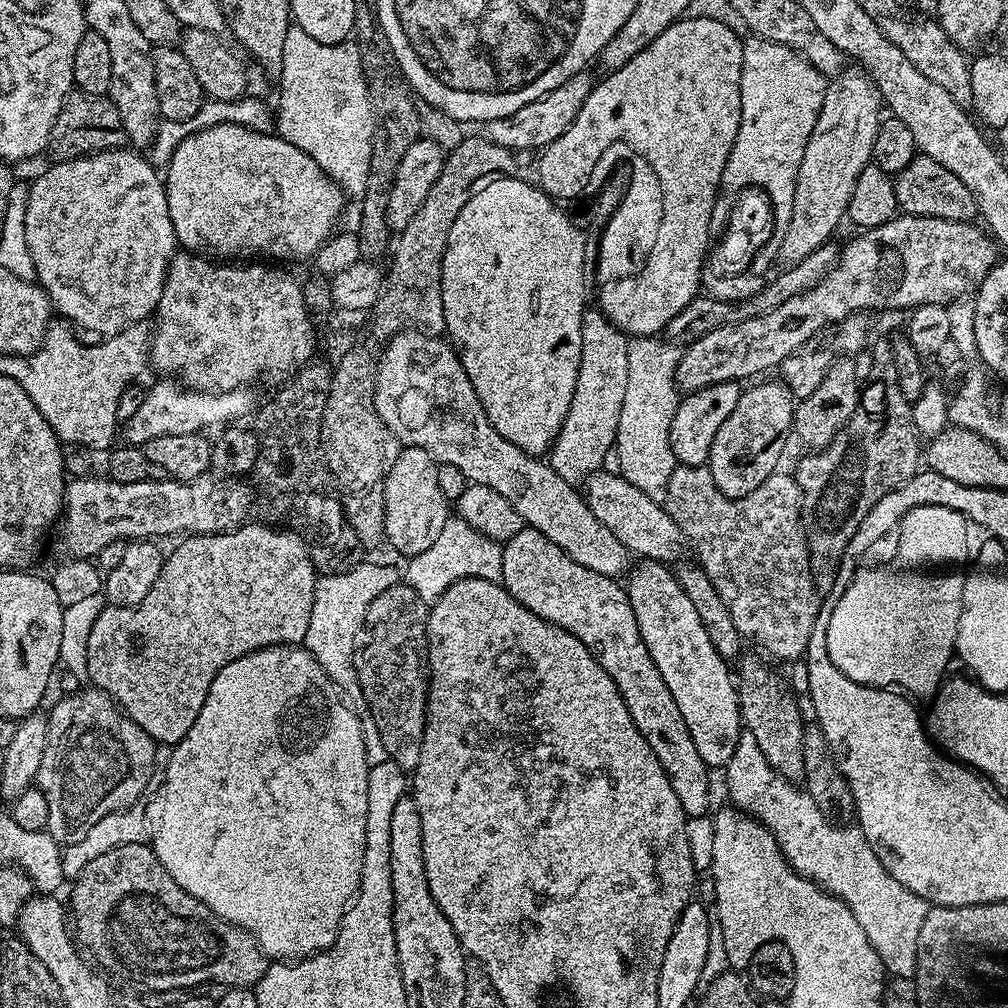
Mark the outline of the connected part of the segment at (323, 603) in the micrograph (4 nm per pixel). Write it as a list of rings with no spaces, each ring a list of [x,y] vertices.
[[[355,564],[350,570],[321,575],[316,581],[314,590],[314,606],[310,610],[310,626],[306,630],[303,647],[316,659],[318,666],[336,683],[345,701],[354,709],[360,718],[364,745],[369,765],[388,759],[386,746],[382,746],[382,738],[378,738],[378,730],[374,726],[374,718],[368,709],[366,698],[362,694],[362,686],[356,677],[356,667],[352,659],[356,649],[356,639],[362,630],[362,622],[366,618],[366,610],[382,590],[390,590],[390,586],[401,583],[402,576],[396,573],[392,564]]]

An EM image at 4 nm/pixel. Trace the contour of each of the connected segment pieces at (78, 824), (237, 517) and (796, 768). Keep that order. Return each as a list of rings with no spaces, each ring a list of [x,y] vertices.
[[[88,686],[85,692],[62,697],[50,711],[46,754],[42,754],[42,766],[35,783],[35,787],[40,788],[48,799],[50,833],[57,843],[67,846],[82,842],[82,838],[86,838],[86,830],[91,830],[95,824],[102,822],[106,814],[119,812],[121,808],[141,799],[145,795],[143,792],[147,793],[153,783],[152,775],[155,772],[157,775],[158,772],[156,751],[158,745],[150,738],[150,734],[146,734],[146,730],[142,730],[138,722],[129,718],[101,688]]]
[[[205,474],[193,480],[118,482],[101,476],[80,476],[67,481],[64,510],[58,521],[60,548],[65,557],[96,558],[104,546],[115,540],[131,542],[160,538],[156,536],[230,532],[245,523],[248,511],[251,513],[254,508],[254,488],[244,478]]]
[[[741,655],[740,678],[738,691],[740,701],[740,719],[743,727],[758,741],[762,754],[766,754],[766,762],[778,774],[793,782],[804,779],[804,763],[802,762],[802,738],[806,720],[800,717],[800,708],[792,697],[784,680],[768,664],[763,664],[756,656]]]

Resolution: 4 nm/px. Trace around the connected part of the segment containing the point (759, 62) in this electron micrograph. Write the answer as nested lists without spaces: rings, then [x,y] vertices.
[[[749,35],[744,40],[744,49],[742,50],[742,82],[740,89],[742,90],[742,118],[738,126],[738,138],[734,138],[734,146],[730,150],[730,158],[726,158],[726,166],[722,170],[722,178],[720,179],[720,193],[716,195],[714,202],[714,210],[710,214],[710,237],[719,238],[726,230],[727,219],[730,217],[731,206],[738,193],[744,188],[754,186],[765,191],[773,204],[773,217],[776,220],[776,228],[783,230],[788,227],[790,222],[790,214],[794,210],[794,186],[798,178],[798,166],[802,162],[802,154],[806,150],[806,142],[810,138],[810,134],[814,130],[814,122],[818,122],[818,114],[822,110],[822,98],[824,97],[824,89],[826,87],[826,77],[815,68],[814,65],[806,58],[802,58],[794,50],[790,50],[781,44],[775,44],[769,40],[763,40],[761,36]]]

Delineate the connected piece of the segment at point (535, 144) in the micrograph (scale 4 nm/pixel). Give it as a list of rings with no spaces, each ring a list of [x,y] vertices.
[[[588,74],[572,76],[566,82],[562,82],[562,86],[550,90],[550,94],[534,98],[534,102],[522,106],[522,110],[514,110],[514,114],[506,114],[506,118],[487,121],[486,139],[503,148],[511,148],[516,154],[526,151],[527,148],[536,148],[535,150],[547,148],[550,142],[554,142],[554,138],[558,138],[568,129],[582,102],[586,102],[586,98],[592,93],[593,83],[593,77],[588,77]]]

